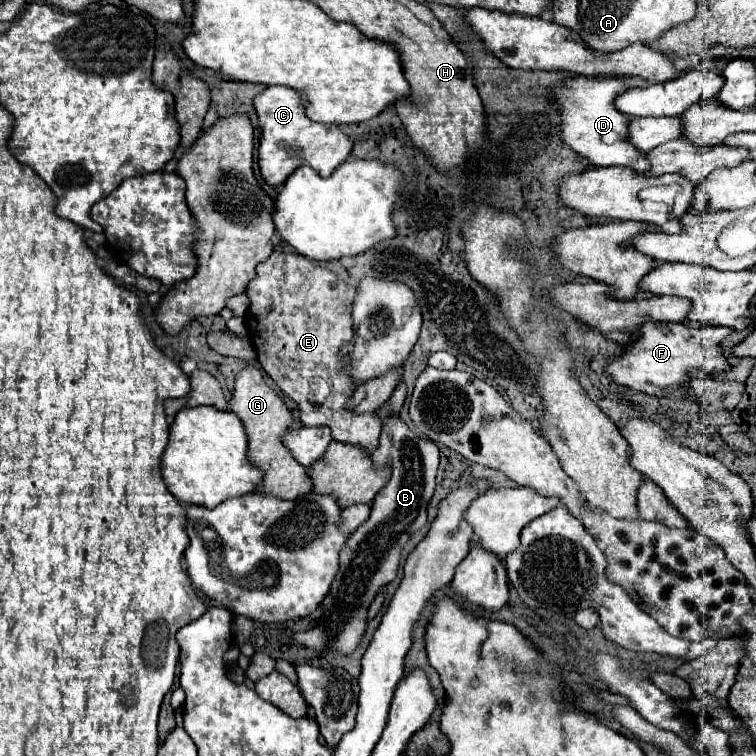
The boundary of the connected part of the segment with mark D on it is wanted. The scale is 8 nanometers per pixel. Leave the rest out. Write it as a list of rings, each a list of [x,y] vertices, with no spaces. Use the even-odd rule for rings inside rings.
[[[578,76],[560,92],[560,108],[564,108],[564,142],[576,152],[590,158],[596,166],[626,166],[638,174],[650,172],[650,162],[644,152],[628,140],[630,116],[622,114],[614,102],[630,86],[624,78],[586,78]]]

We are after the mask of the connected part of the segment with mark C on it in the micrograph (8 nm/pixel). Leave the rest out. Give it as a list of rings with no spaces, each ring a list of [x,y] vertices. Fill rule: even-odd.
[[[268,86],[254,98],[262,138],[258,146],[260,172],[270,186],[282,186],[298,166],[310,166],[320,176],[330,176],[352,152],[352,140],[336,124],[320,124],[306,116],[304,96],[288,86]]]

